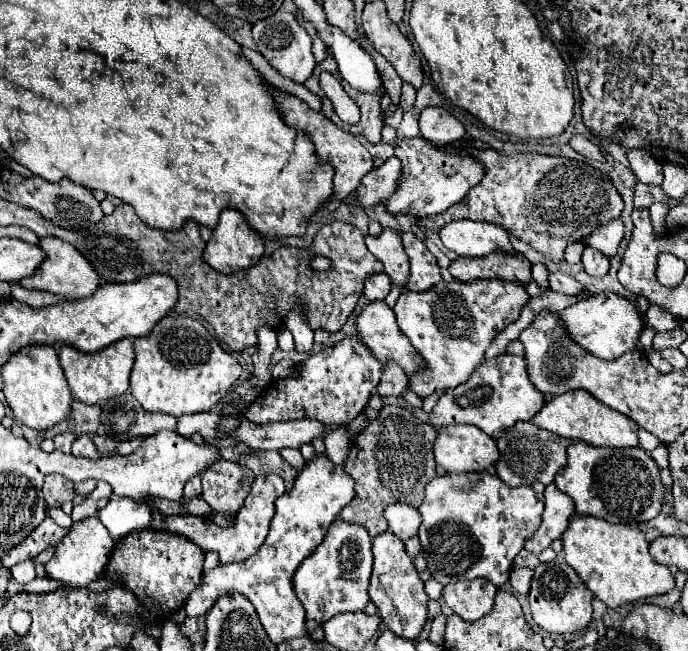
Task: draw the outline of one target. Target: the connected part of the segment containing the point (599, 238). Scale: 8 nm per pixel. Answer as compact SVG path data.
M615 218L603 226L599 226L599 230L595 230L595 234L591 234L585 244L597 248L599 252L603 252L607 258L615 256L615 252L619 250L619 244L625 236L625 224L621 218Z

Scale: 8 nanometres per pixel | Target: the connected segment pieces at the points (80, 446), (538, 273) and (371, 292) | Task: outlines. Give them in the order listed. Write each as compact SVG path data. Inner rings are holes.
M77 436L77 440L73 442L73 452L71 454L91 458L91 460L99 458L99 452L97 452L97 448L95 448L95 444L89 436Z
M533 264L533 278L537 280L537 284L541 286L541 290L545 292L547 290L547 268L545 264Z
M381 272L381 274L371 274L371 278L367 278L367 282L365 282L363 296L365 296L369 302L385 300L385 296L389 294L389 288L391 288L391 280L387 278L385 272Z

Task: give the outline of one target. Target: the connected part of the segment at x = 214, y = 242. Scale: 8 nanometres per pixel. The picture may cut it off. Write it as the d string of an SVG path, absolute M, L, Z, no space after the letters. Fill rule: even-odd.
M225 208L219 216L219 222L217 226L213 228L211 232L211 238L205 246L205 252L203 252L203 258L209 266L213 266L215 270L219 272L233 272L233 270L241 270L241 268L249 268L253 266L255 262L259 262L259 258L263 256L263 248L265 246L265 238L261 234L257 234L249 222L243 218L241 212L233 210L233 208Z

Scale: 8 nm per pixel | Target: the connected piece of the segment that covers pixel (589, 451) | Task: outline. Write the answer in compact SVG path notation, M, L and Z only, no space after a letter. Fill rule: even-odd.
M573 442L567 448L567 464L555 476L559 490L575 502L575 512L603 518L613 524L639 526L653 520L661 510L665 486L655 460L643 448L595 448Z

